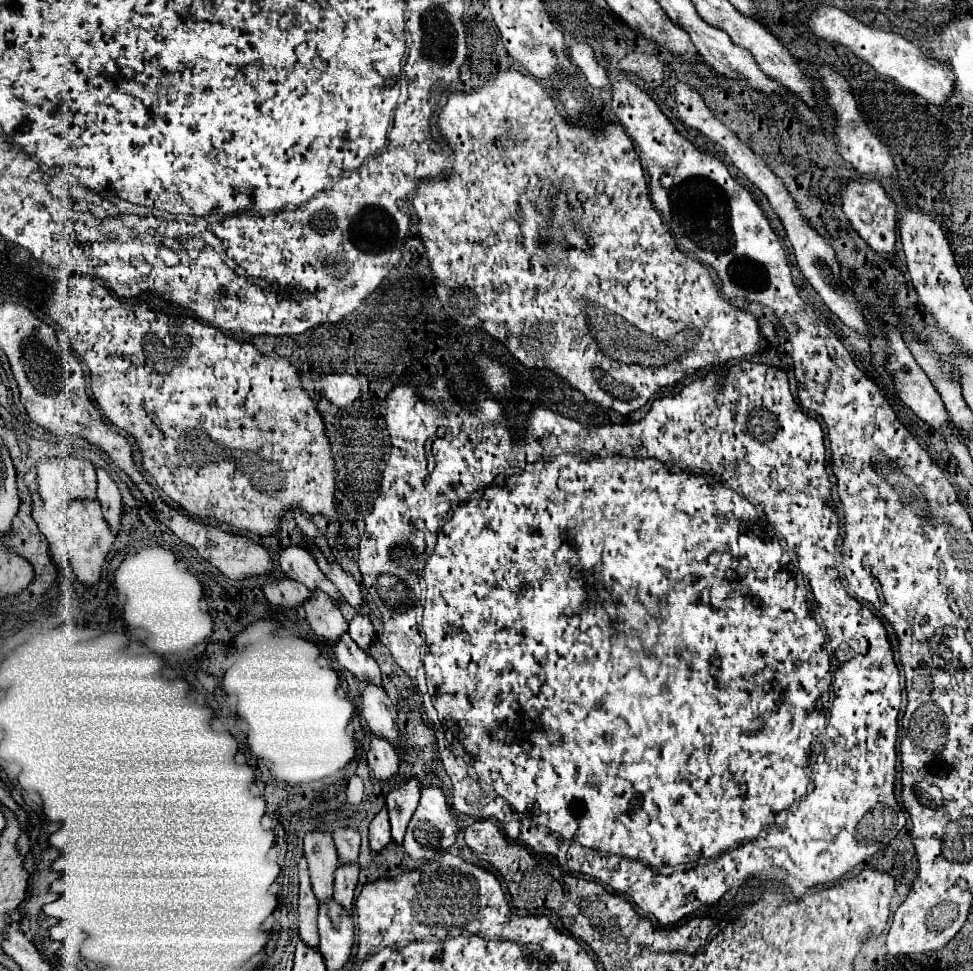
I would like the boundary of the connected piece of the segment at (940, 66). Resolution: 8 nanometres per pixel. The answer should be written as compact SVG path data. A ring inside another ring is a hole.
M819 5L817 11L813 11L813 15L809 17L809 31L825 41L845 45L849 51L853 51L857 57L861 57L865 63L869 63L877 73L899 81L901 85L905 85L913 93L921 95L931 105L947 107L949 95L955 89L955 77L953 77L951 67L947 63L927 57L917 45L903 39L901 35L865 27L863 23L859 23L851 15L843 13L837 7L829 7L829 5Z

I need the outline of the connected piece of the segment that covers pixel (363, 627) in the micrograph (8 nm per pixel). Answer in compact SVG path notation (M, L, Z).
M355 615L349 623L349 635L351 639L361 647L361 649L369 649L371 645L371 639L373 639L373 625L371 621L365 617L365 615Z

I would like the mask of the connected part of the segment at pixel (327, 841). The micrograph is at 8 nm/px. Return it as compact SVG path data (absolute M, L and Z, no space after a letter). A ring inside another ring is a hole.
M313 831L305 837L305 857L309 865L309 877L319 901L333 899L333 879L339 867L337 851L331 833Z

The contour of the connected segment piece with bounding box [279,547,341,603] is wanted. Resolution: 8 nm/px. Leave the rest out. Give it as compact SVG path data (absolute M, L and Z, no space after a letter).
M287 547L281 551L279 555L279 567L283 569L283 573L299 583L303 583L309 591L323 591L327 593L335 603L339 603L339 591L335 589L335 585L331 585L331 581L327 581L327 577L321 573L321 569L317 567L313 555L303 549L303 547Z

